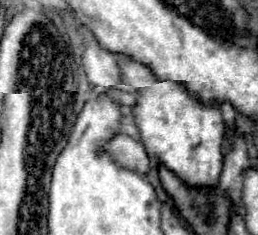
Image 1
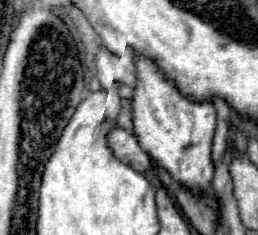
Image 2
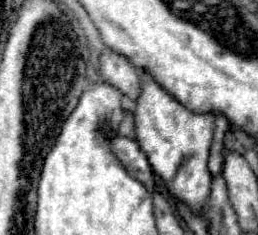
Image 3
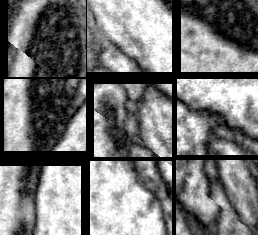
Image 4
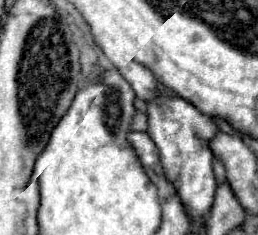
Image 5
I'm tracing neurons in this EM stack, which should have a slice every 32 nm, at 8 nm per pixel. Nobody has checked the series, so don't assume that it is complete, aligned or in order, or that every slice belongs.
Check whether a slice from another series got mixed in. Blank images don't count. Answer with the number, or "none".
none

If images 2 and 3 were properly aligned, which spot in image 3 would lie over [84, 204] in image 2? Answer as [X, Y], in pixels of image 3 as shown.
[79, 210]

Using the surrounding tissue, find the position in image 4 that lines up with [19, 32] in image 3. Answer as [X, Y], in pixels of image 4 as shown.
[24, 22]

